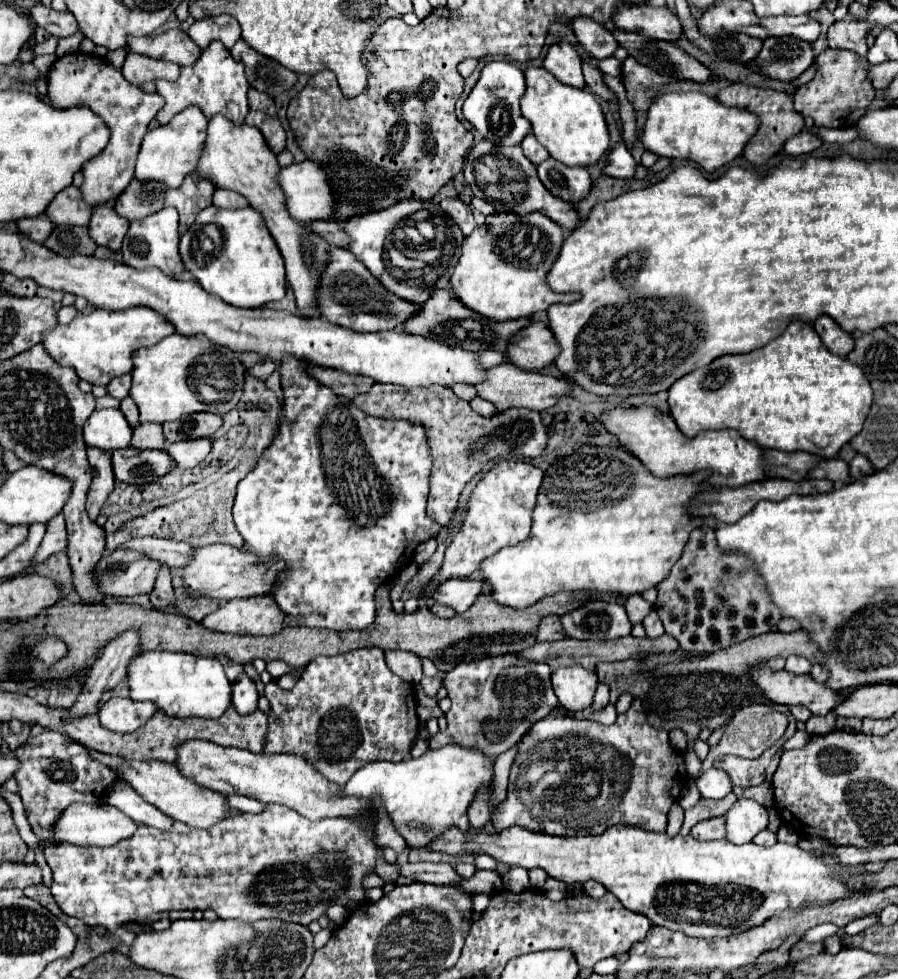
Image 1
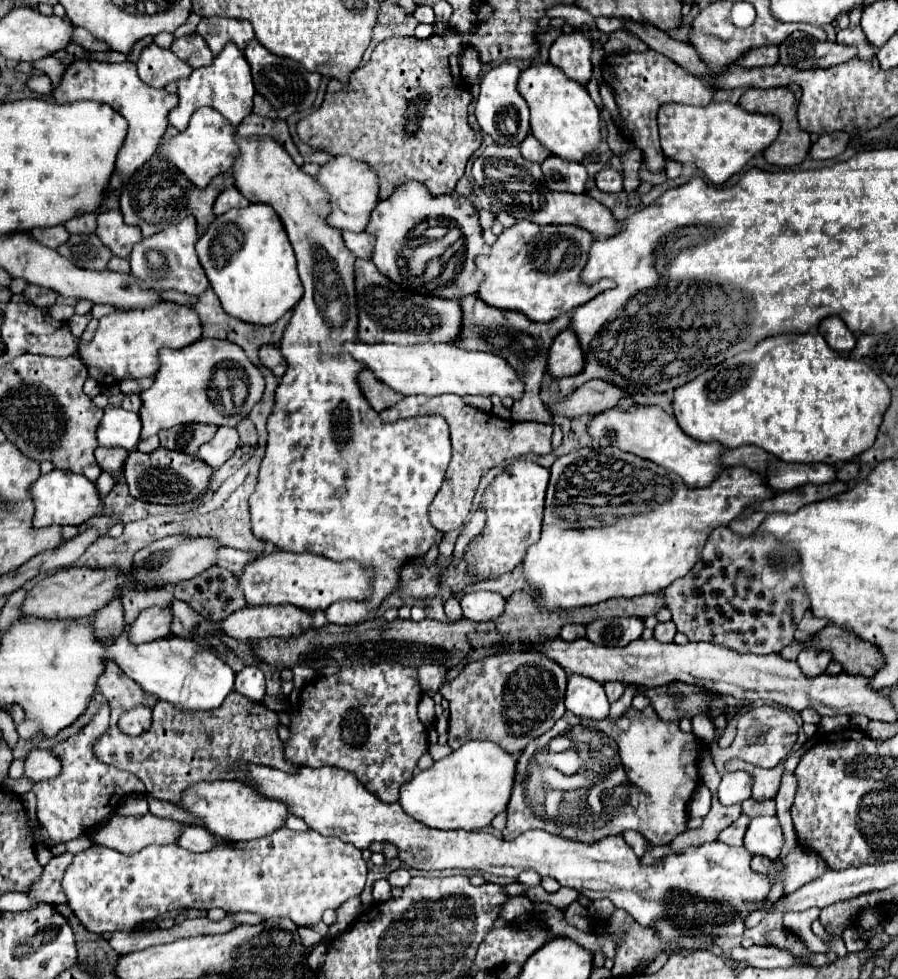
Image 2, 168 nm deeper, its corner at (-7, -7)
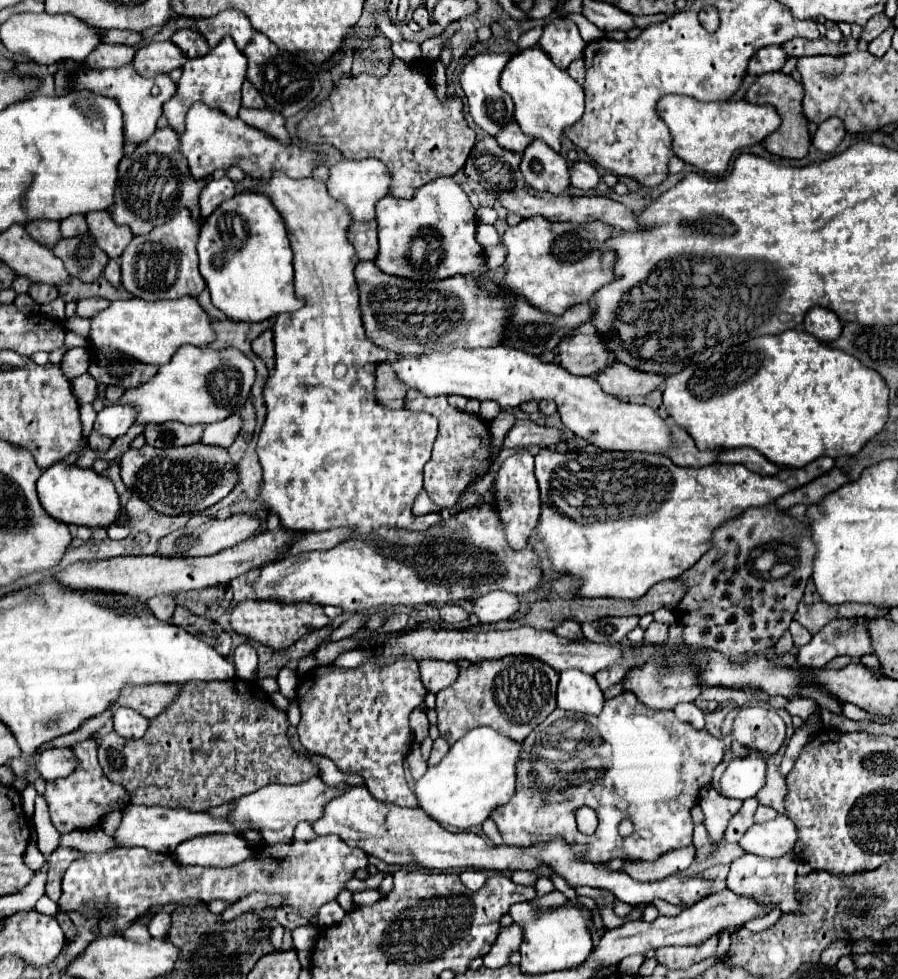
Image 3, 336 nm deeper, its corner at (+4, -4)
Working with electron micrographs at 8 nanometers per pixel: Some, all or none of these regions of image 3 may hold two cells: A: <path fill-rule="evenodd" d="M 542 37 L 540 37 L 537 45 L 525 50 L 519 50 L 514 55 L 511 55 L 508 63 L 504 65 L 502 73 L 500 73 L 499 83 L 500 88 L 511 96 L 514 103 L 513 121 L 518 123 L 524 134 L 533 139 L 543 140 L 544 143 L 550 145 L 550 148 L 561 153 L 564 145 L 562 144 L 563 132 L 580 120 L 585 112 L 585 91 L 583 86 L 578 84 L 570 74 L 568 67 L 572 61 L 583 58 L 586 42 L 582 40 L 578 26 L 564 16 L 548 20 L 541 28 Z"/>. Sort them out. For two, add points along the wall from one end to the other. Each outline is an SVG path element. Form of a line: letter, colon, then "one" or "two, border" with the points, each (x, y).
A: two, border (536, 45), (558, 67), (566, 70)

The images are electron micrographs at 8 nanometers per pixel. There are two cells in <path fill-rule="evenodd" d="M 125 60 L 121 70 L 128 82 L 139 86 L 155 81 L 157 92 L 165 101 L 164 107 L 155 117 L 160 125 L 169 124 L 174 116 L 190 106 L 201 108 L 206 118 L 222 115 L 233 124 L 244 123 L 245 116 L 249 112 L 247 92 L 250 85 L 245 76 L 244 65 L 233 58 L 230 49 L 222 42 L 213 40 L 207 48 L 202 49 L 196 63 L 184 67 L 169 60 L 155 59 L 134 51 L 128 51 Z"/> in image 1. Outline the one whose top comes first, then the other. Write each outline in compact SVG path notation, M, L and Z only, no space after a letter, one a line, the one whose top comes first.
M213 40L207 48L203 48L196 63L181 67L180 77L174 81L155 80L157 92L164 98L164 107L155 119L160 125L169 124L174 116L190 106L202 109L206 118L217 115L225 116L233 124L243 124L249 112L247 92L250 85L245 76L244 65L233 58L230 49L222 42Z
M128 51L125 60L122 75L135 86L159 79L174 81L180 77L181 67L169 60L155 59L134 51Z

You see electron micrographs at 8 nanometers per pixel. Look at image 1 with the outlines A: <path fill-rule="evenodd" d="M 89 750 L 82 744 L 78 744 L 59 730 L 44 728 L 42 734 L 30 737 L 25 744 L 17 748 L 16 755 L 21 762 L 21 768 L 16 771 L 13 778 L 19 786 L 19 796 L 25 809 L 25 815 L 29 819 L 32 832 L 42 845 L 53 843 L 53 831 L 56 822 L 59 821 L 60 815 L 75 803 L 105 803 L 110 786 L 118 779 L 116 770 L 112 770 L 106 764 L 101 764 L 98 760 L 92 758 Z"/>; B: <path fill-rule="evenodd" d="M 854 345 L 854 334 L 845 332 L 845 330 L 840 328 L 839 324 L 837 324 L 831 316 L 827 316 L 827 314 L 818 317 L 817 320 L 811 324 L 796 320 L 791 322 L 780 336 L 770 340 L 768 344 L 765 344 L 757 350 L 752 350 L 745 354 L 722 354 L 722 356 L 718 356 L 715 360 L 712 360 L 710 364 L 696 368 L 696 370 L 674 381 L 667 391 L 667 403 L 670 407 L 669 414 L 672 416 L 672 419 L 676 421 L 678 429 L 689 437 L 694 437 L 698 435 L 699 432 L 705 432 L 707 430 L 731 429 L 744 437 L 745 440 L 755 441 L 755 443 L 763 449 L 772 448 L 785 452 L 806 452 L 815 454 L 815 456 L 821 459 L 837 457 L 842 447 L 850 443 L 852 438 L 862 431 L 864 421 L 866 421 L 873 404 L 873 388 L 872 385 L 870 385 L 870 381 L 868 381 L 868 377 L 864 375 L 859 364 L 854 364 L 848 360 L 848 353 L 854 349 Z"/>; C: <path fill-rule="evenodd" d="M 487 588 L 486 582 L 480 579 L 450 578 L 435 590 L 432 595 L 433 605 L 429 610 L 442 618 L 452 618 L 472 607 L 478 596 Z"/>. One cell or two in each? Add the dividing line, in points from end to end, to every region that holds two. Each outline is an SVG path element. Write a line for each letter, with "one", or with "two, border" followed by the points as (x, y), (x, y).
A: one
B: two, border (813, 323), (812, 327), (822, 342), (833, 353), (847, 357)
C: two, border (434, 602), (436, 600), (442, 601), (449, 605), (456, 613)

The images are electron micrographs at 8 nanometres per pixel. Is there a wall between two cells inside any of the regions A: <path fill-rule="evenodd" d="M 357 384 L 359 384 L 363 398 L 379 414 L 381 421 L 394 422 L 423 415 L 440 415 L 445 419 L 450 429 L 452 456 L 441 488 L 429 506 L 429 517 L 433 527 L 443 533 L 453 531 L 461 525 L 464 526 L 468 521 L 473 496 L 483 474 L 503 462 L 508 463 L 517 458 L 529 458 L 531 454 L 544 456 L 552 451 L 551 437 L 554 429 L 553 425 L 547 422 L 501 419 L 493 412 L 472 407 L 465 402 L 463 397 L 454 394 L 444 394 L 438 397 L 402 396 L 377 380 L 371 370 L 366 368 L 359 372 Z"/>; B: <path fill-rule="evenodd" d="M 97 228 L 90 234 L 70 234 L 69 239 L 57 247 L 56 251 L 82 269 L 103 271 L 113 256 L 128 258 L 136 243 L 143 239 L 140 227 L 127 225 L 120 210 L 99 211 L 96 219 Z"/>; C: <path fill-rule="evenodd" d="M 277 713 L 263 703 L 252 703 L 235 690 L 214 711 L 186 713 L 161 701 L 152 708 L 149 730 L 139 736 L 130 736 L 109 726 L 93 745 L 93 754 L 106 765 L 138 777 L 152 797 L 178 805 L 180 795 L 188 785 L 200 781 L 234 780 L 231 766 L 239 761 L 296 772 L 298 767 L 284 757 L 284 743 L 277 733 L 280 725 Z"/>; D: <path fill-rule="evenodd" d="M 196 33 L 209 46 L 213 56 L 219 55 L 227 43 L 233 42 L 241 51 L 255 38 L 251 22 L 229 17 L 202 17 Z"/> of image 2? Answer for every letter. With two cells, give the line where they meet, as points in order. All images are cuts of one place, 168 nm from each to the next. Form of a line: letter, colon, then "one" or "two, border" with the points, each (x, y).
A: two, border (402, 398), (389, 406), (377, 413)
B: two, border (93, 233), (98, 236), (100, 241), (114, 255)
C: one
D: one

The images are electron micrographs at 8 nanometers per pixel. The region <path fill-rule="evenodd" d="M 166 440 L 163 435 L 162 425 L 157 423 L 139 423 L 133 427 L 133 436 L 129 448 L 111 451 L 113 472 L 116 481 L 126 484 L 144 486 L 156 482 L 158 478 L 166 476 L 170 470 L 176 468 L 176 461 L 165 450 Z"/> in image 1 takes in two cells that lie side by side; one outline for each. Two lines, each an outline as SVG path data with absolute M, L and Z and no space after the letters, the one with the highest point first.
M139 423L133 427L131 446L139 450L165 449L166 440L162 425L157 423Z
M131 445L111 451L116 481L144 486L156 482L176 468L176 461L165 449L139 450Z

